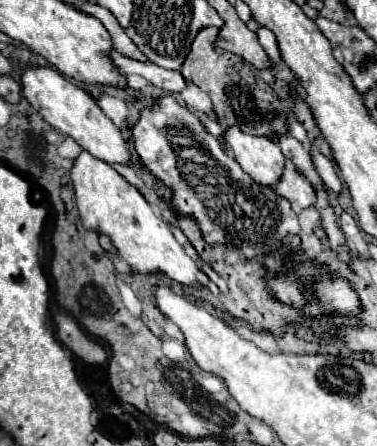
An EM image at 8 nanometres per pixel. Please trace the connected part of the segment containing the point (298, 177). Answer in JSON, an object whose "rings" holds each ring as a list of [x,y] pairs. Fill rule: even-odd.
{"rings":[[[291,160],[285,162],[285,172],[283,172],[279,186],[275,186],[275,192],[279,196],[283,196],[285,200],[289,200],[291,208],[297,214],[315,206],[315,202],[317,202],[317,194],[315,194],[313,184]]]}

